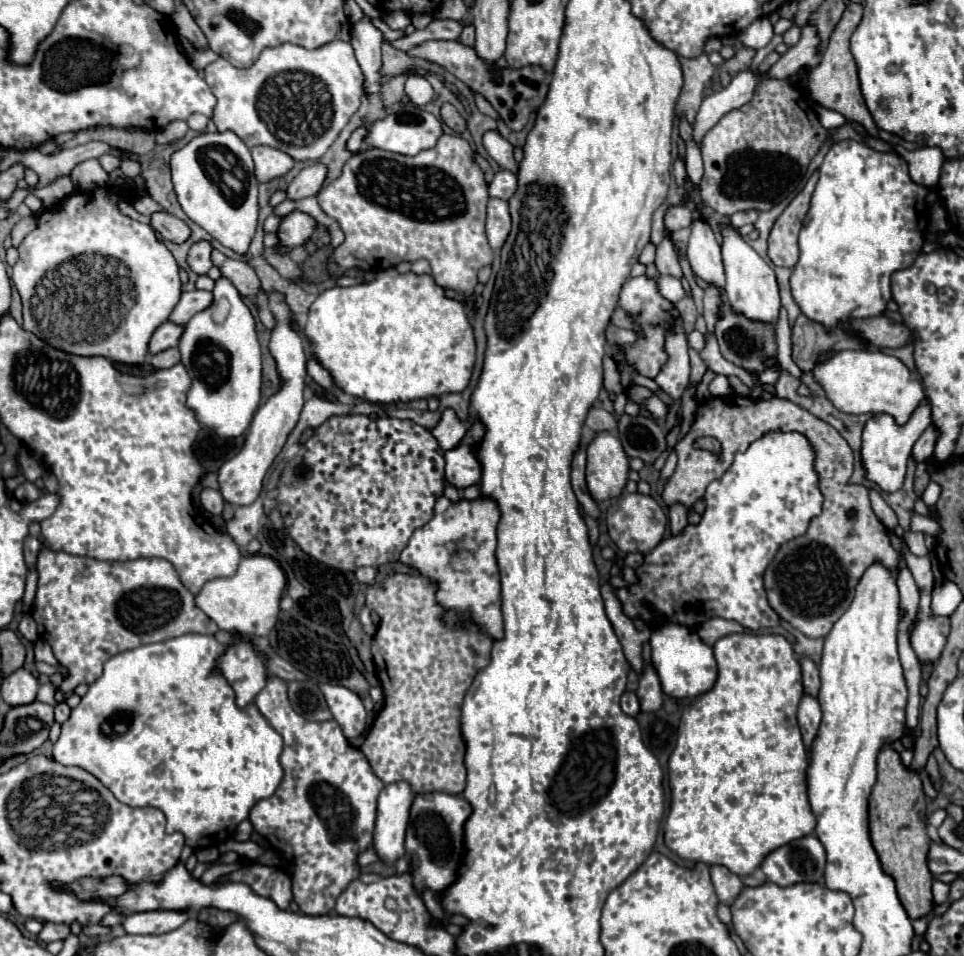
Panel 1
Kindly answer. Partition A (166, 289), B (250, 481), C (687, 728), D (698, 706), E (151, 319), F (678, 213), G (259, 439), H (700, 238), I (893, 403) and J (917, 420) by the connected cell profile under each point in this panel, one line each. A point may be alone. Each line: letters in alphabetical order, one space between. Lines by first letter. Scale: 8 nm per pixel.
A E
B G
C D
F
H
I
J

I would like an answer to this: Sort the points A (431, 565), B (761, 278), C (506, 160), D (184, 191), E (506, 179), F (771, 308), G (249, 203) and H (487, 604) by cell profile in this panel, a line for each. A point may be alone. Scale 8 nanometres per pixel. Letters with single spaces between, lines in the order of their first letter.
A H
B F
C
D G
E

